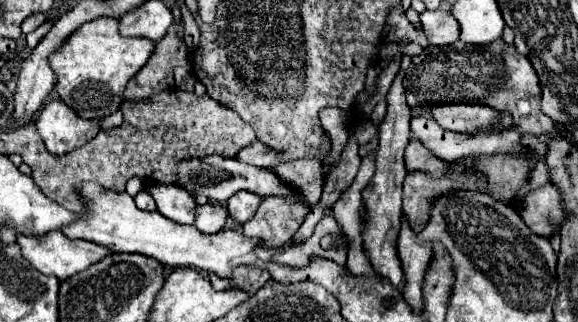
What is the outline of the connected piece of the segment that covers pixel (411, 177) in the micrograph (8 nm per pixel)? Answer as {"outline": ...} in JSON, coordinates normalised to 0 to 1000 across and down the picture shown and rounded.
{"outline":[[[791,509],[787,516],[791,540],[784,553],[766,553],[766,559],[746,559],[732,534],[704,534],[701,565],[697,565],[697,658],[715,720],[725,720],[735,702],[749,609],[760,609],[763,596],[773,596],[777,584],[818,584],[822,590],[818,553],[801,547],[798,522],[801,516]]]}

